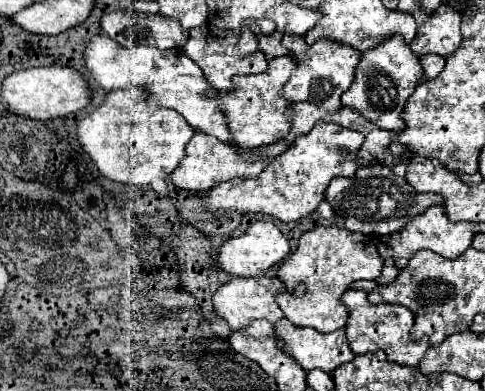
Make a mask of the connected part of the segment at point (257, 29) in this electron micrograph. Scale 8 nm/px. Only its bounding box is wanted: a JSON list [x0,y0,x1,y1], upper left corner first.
[237,20,275,56]

